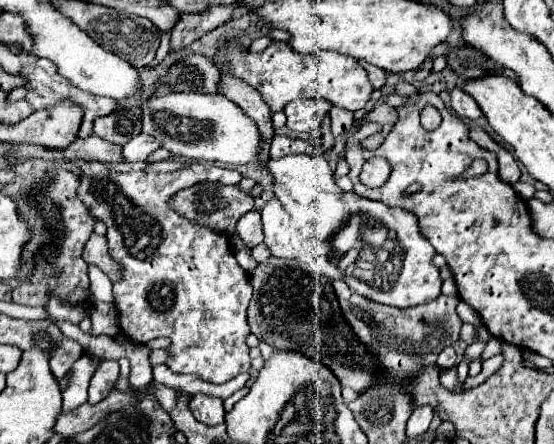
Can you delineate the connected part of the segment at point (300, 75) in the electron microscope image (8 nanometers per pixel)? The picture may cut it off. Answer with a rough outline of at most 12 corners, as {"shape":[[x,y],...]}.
{"shape":[[285,41],[219,61],[271,111],[315,97],[355,113],[373,93],[355,57]]}

